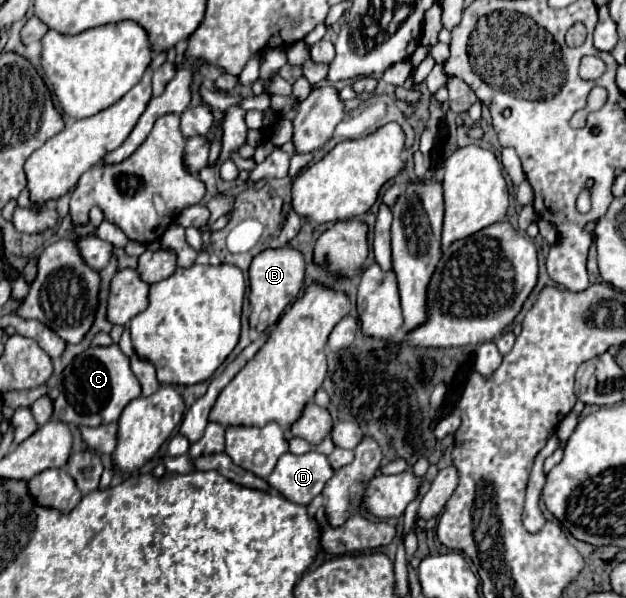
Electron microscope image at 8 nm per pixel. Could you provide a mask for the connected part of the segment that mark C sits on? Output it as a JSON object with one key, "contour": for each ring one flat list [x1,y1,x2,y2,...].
{"contour":[[92,345,74,357,74,361,60,375,58,391,60,395,54,401,54,419,80,427,98,427,118,421,122,409,142,393,140,381,132,373,128,357,120,351,118,345]]}

